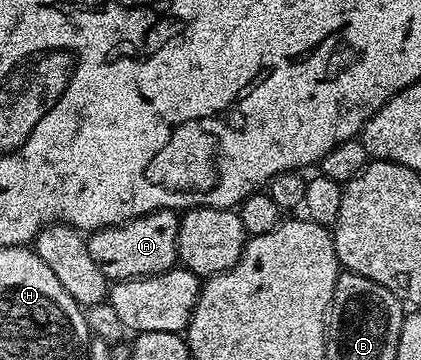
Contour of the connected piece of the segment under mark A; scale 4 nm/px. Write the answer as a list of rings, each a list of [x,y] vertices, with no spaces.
[[[157,210],[115,226],[95,230],[86,238],[92,261],[108,280],[123,282],[129,278],[147,278],[175,269],[178,262],[179,211]]]

